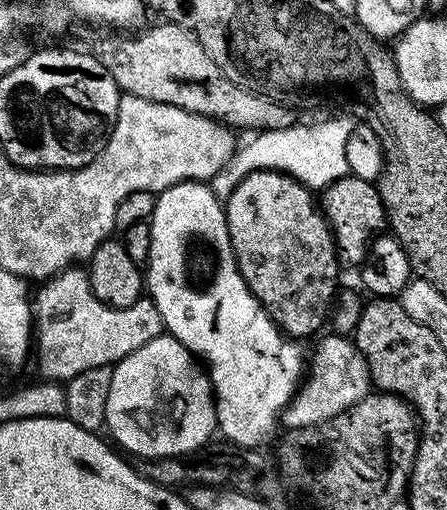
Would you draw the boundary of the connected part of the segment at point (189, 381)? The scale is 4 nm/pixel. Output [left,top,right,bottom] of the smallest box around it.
[104,334,217,460]

